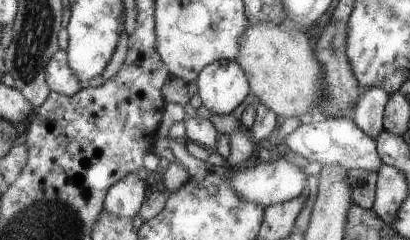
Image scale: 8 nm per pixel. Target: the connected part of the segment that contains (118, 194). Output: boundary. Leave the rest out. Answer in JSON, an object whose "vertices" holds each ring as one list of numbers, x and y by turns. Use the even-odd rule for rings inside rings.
{"vertices":[[137,173,125,174,108,189,102,210,118,217,132,219,139,212,146,197,145,179,138,177]]}

